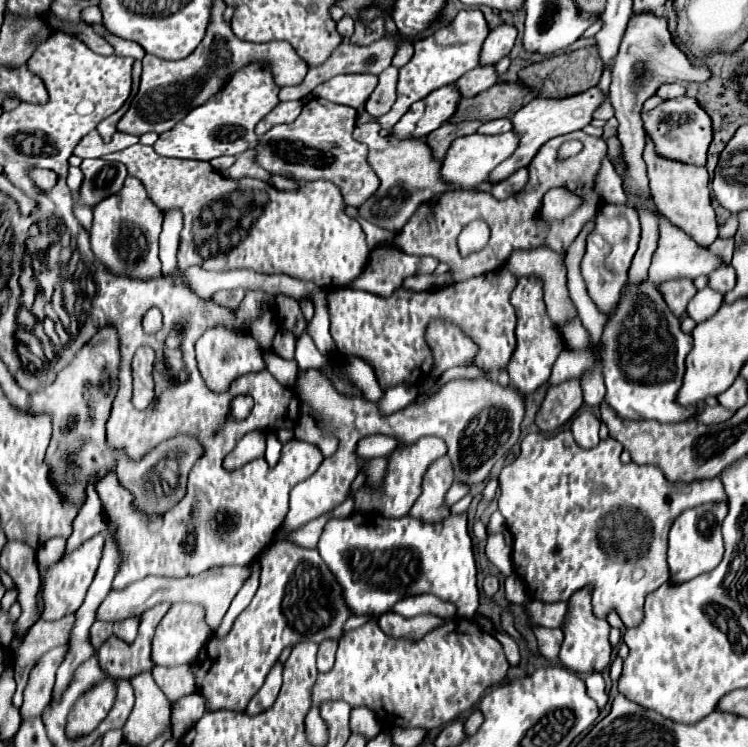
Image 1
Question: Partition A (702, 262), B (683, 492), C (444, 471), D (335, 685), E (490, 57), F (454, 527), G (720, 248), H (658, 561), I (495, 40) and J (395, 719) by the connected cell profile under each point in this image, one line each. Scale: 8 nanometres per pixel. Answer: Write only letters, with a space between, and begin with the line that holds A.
A
B H
C
D J
E I
F
G

